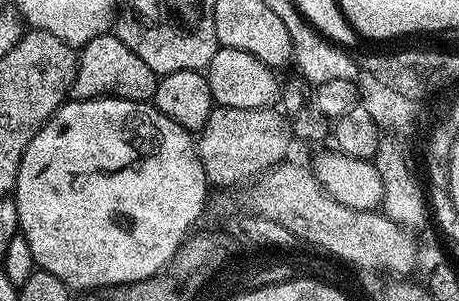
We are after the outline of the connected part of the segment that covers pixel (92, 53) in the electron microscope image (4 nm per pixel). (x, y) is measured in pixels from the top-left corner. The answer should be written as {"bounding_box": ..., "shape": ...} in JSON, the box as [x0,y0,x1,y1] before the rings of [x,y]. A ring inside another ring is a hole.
{"bounding_box":[69,33,159,103],"shape":[[[114,33],[99,35],[93,41],[84,44],[78,52],[79,68],[75,70],[75,80],[71,82],[69,92],[72,100],[77,99],[128,99],[134,103],[146,103],[154,100],[159,84],[155,71],[120,41]]]}

